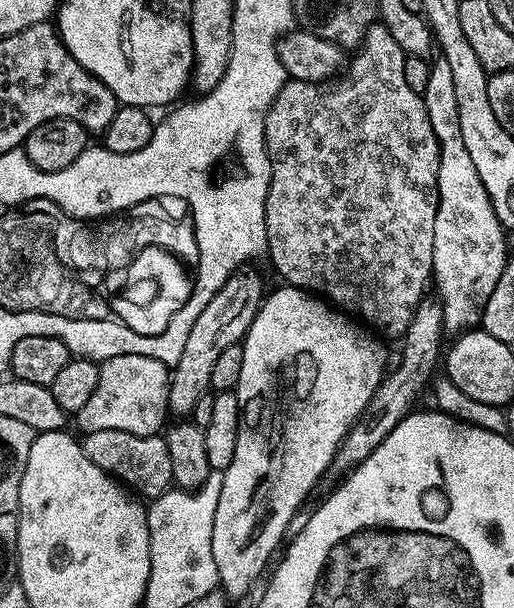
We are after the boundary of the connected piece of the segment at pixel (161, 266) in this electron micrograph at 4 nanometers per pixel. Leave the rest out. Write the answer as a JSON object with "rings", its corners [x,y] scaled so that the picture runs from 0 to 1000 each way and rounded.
{"rings":[[[305,405],[278,408],[249,441],[259,451],[243,485],[218,490],[218,516],[263,549],[307,554],[333,530],[340,515],[354,513],[364,487],[372,484],[374,461],[358,451],[358,434],[335,416]]]}

